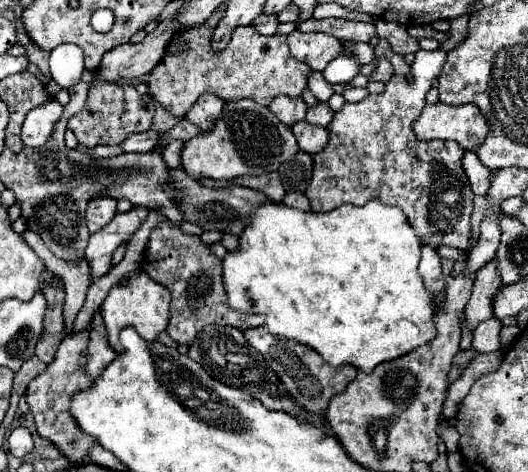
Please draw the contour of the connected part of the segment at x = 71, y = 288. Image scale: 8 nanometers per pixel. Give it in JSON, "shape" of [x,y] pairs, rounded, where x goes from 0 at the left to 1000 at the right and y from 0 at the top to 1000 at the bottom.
{"shape":[[[47,489],[40,502],[78,544],[85,566],[97,578],[108,578],[123,600],[127,629],[123,629],[123,646],[119,646],[119,676],[123,676],[123,714],[127,714],[138,701],[142,672],[161,642],[161,625],[165,625],[165,608],[169,608],[165,553],[157,549],[157,557],[150,557],[150,566],[142,566],[142,557],[119,557],[116,549],[104,549],[93,536],[93,528],[81,519],[81,511],[74,511],[74,502],[66,494]]]}

